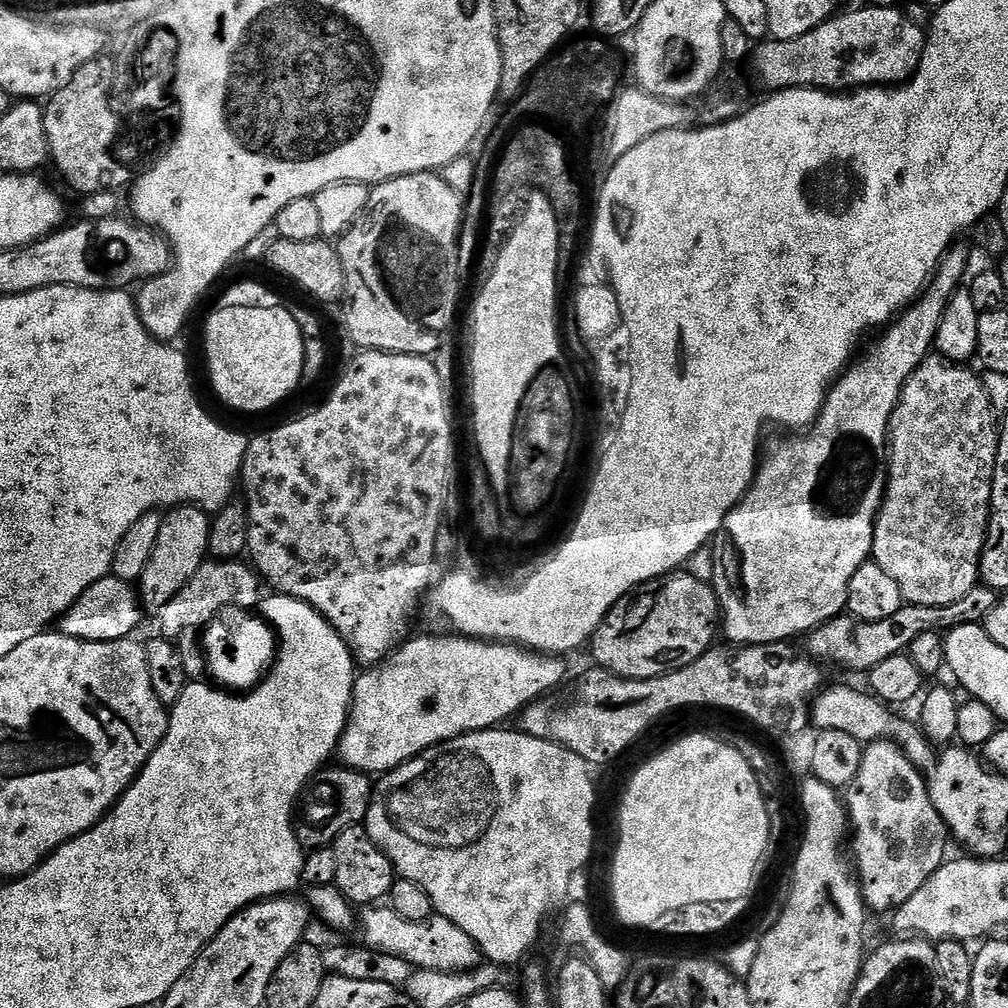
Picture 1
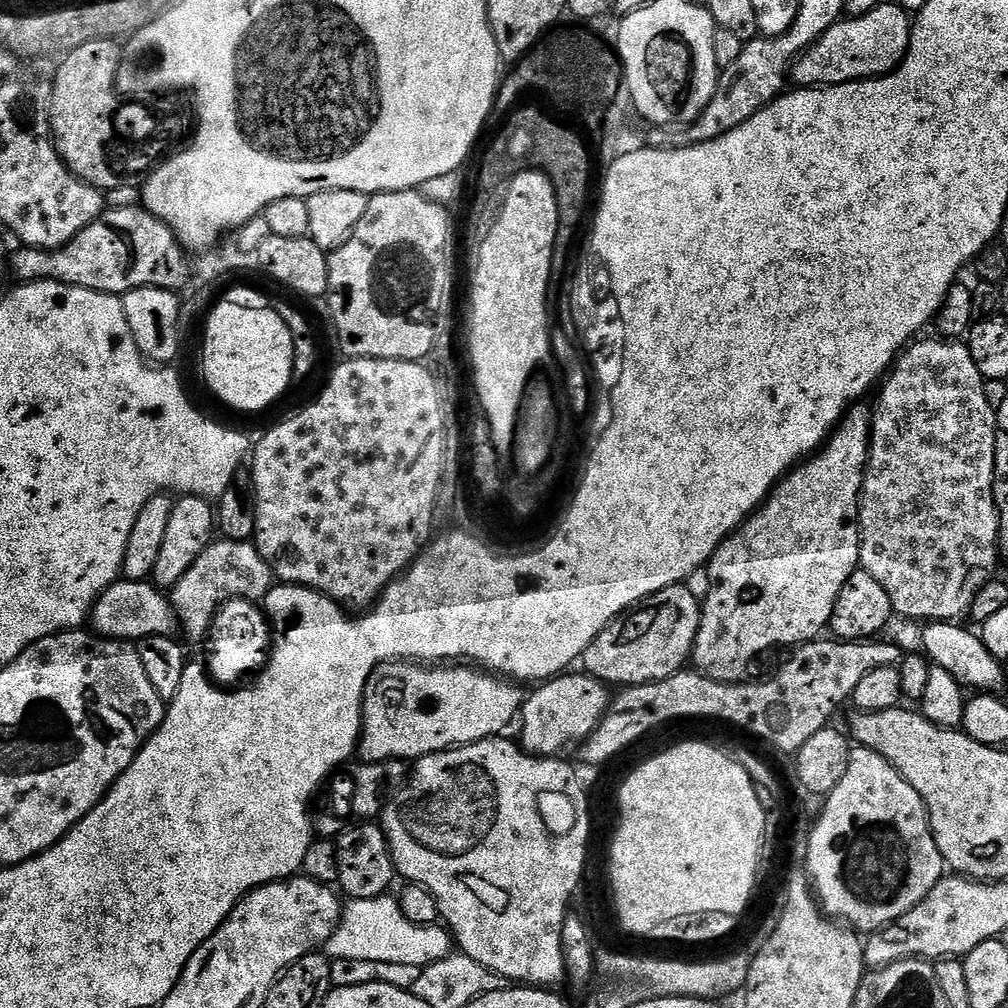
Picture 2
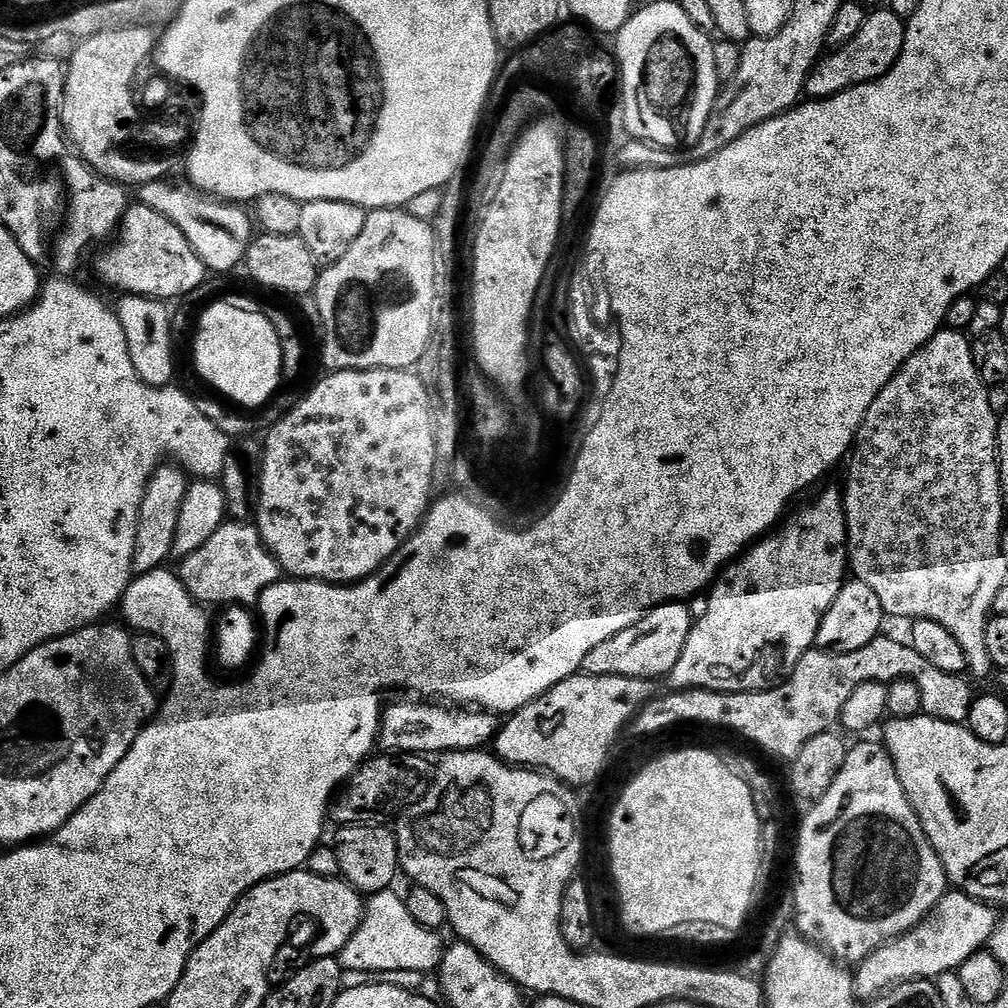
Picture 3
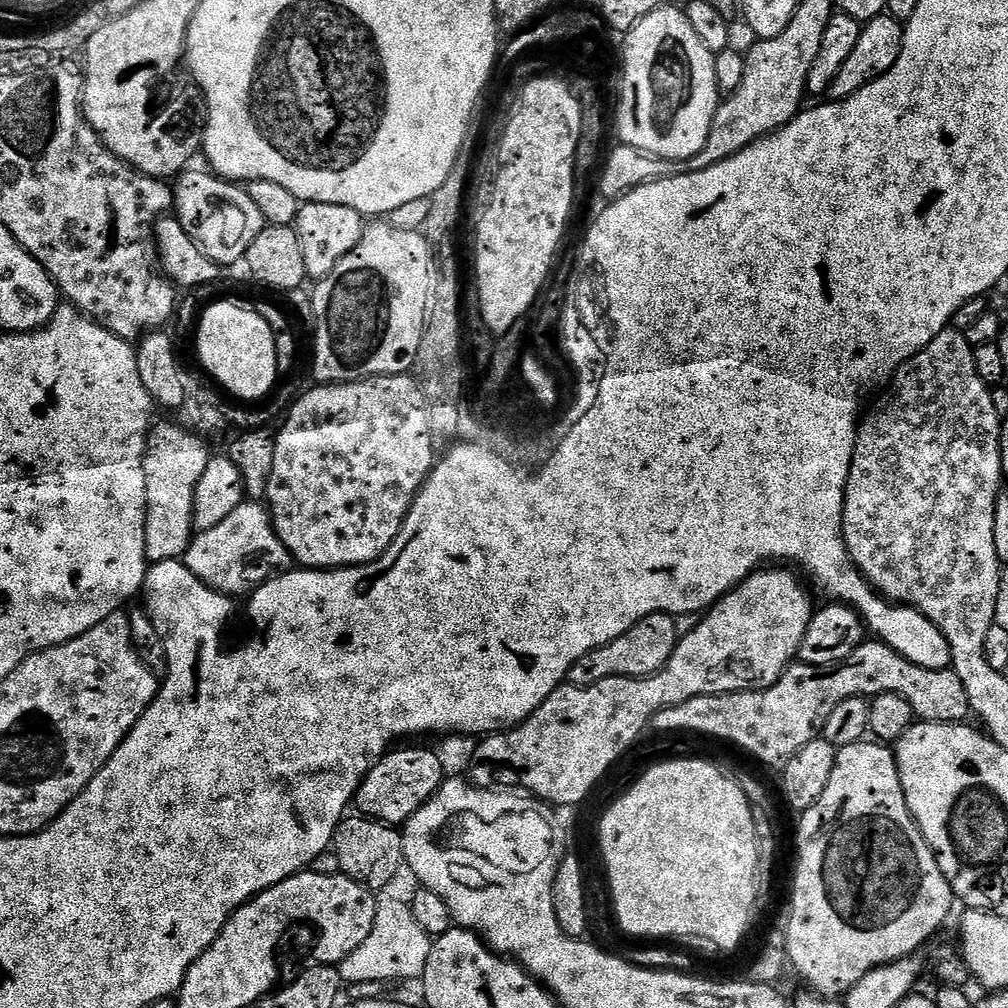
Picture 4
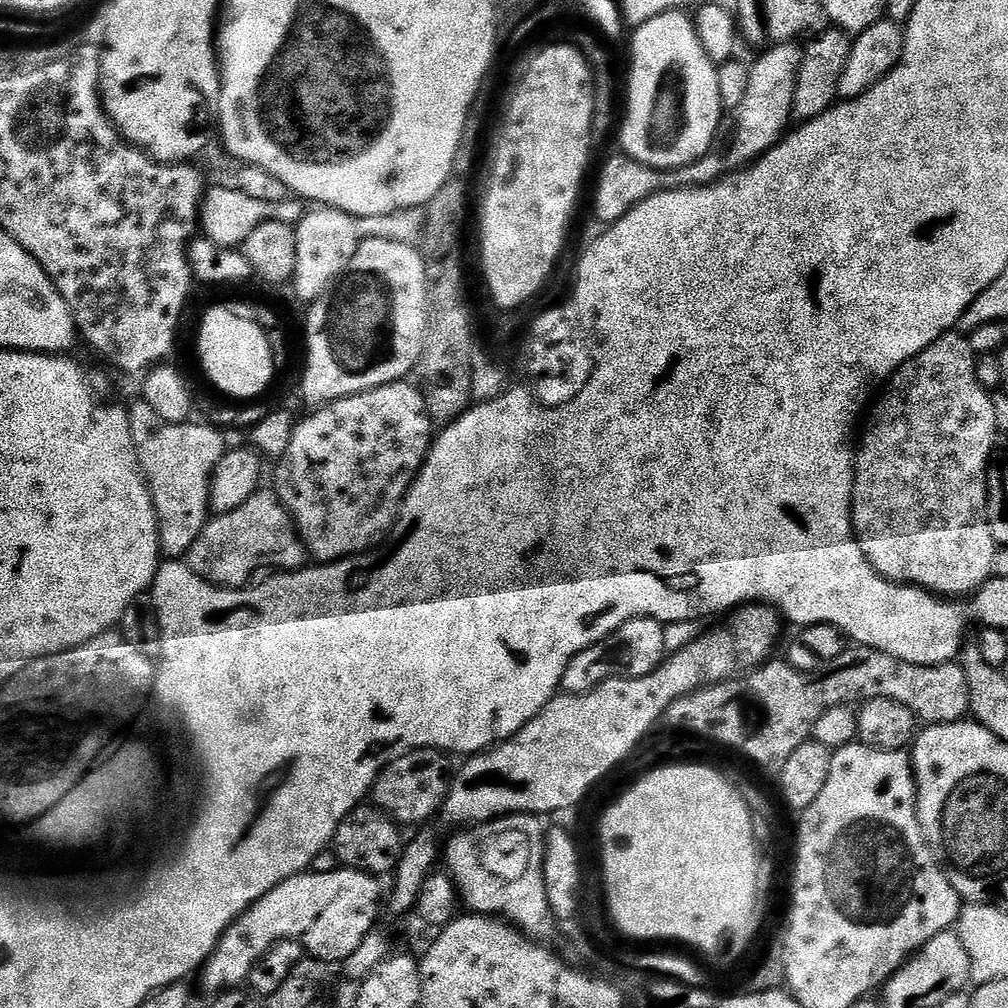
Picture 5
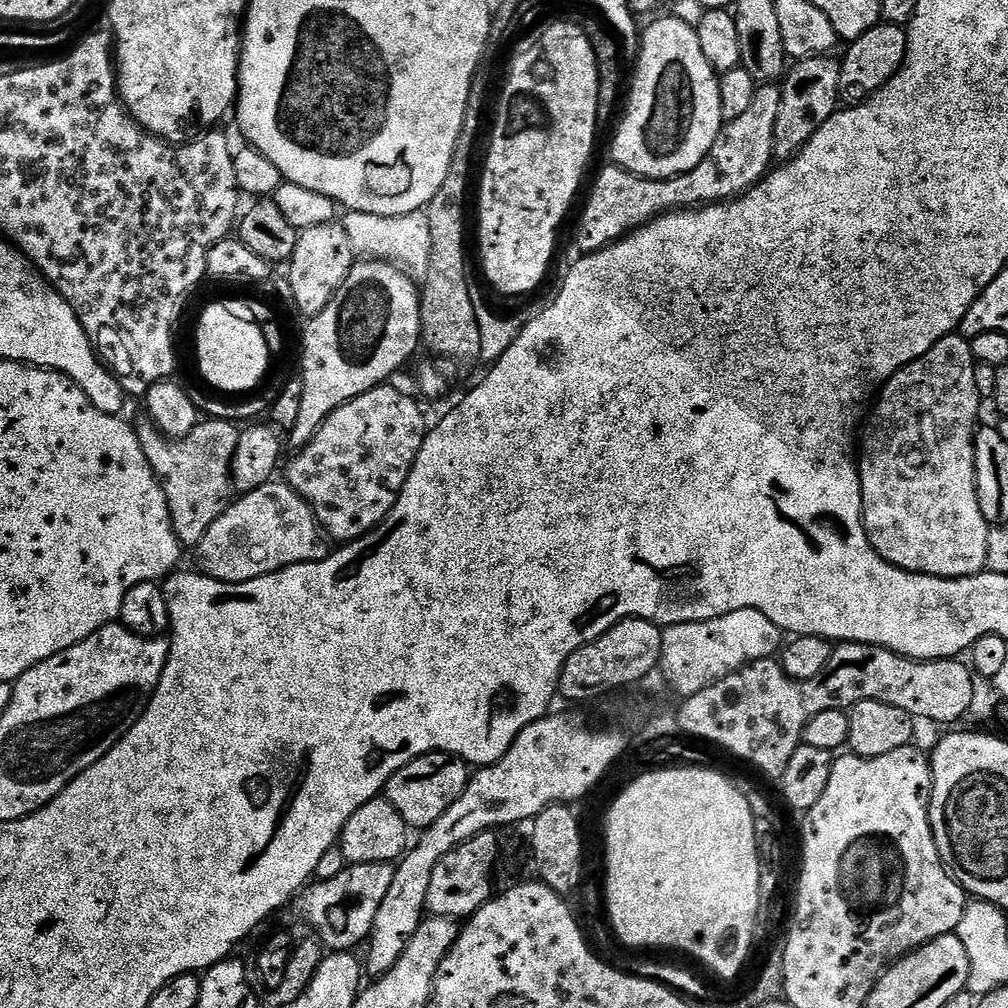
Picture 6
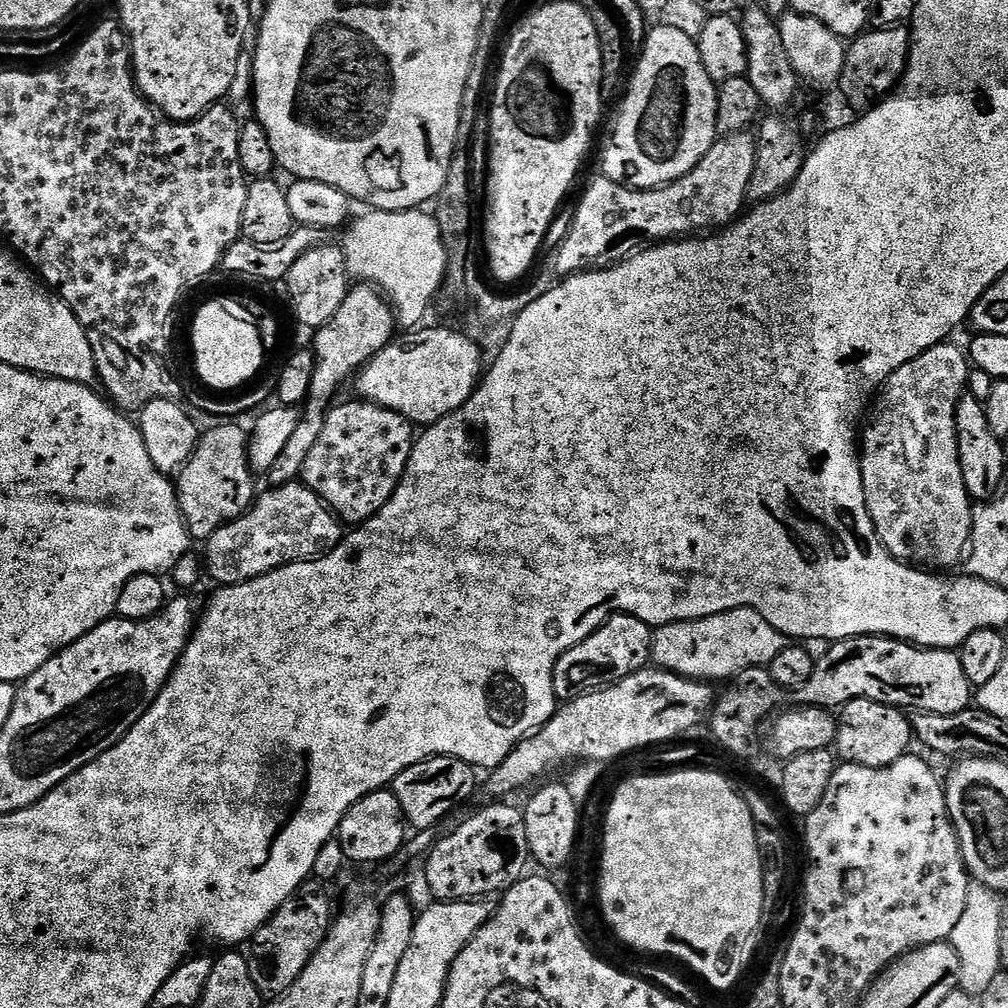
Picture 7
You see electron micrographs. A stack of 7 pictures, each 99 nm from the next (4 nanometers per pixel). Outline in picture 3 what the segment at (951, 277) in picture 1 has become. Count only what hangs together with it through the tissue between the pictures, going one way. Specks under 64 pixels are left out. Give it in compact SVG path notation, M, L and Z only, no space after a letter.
M839 487L819 492L815 493L817 496L809 504L801 503L779 527L745 548L716 577L707 593L709 605L706 614L694 620L690 638L686 638L686 646L682 646L678 662L674 662L674 670L670 670L666 678L669 689L769 692L788 679L802 654L813 651L818 626L826 610L830 610L830 602L838 598L838 590L842 590L849 571L844 493Z

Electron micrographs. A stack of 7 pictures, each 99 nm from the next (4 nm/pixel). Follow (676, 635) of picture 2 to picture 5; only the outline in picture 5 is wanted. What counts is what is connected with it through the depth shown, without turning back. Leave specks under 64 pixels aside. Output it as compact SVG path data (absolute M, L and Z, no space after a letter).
M639 616L626 622L594 646L574 654L574 658L570 658L570 666L566 666L566 674L562 674L560 688L569 696L577 696L586 694L602 682L614 680L617 676L638 678L656 671L670 652L666 646L664 630L665 625L649 616Z

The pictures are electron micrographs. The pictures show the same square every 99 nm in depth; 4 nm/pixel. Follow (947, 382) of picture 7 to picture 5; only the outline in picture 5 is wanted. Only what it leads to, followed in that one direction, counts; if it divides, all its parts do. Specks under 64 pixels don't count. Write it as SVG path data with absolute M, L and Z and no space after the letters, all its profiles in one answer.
M953 330L938 338L938 342L926 346L922 354L906 361L892 379L887 381L885 388L888 389L881 394L880 401L877 404L875 401L871 405L872 417L869 418L865 428L863 425L862 435L858 440L858 451L854 456L852 531L856 533L856 541L862 554L866 554L870 566L874 566L874 570L878 570L878 574L882 574L887 580L892 580L896 584L912 584L915 588L925 588L927 592L945 598L964 598L960 596L968 598L985 587L993 579L992 567L996 564L996 552L998 552L994 534L990 534L987 510L987 478L989 467L994 460L992 447L996 444L998 431L995 424L994 402L989 389L984 388L982 382L978 382L976 358L976 352L970 346L967 335Z

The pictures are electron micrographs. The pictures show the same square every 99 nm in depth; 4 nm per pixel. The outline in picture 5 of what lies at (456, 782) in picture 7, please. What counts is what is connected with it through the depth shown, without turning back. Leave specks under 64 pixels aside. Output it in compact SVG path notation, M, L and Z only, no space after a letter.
M419 748L407 752L380 771L380 777L370 793L371 803L401 826L420 824L430 819L435 812L437 815L443 809L444 799L448 796L448 760L449 757L439 748Z

